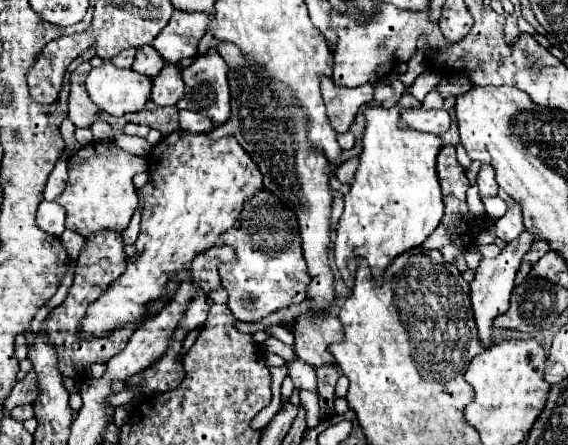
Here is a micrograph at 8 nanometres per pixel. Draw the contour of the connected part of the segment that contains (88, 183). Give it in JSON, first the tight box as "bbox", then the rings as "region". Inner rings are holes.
{"bbox":[56,142,148,238],"region":[[[94,142],[72,154],[68,158],[66,188],[56,198],[56,202],[66,210],[66,228],[82,234],[84,238],[100,230],[126,230],[134,210],[138,208],[138,194],[132,178],[146,170],[148,162],[142,156],[124,152],[116,142]]]}

